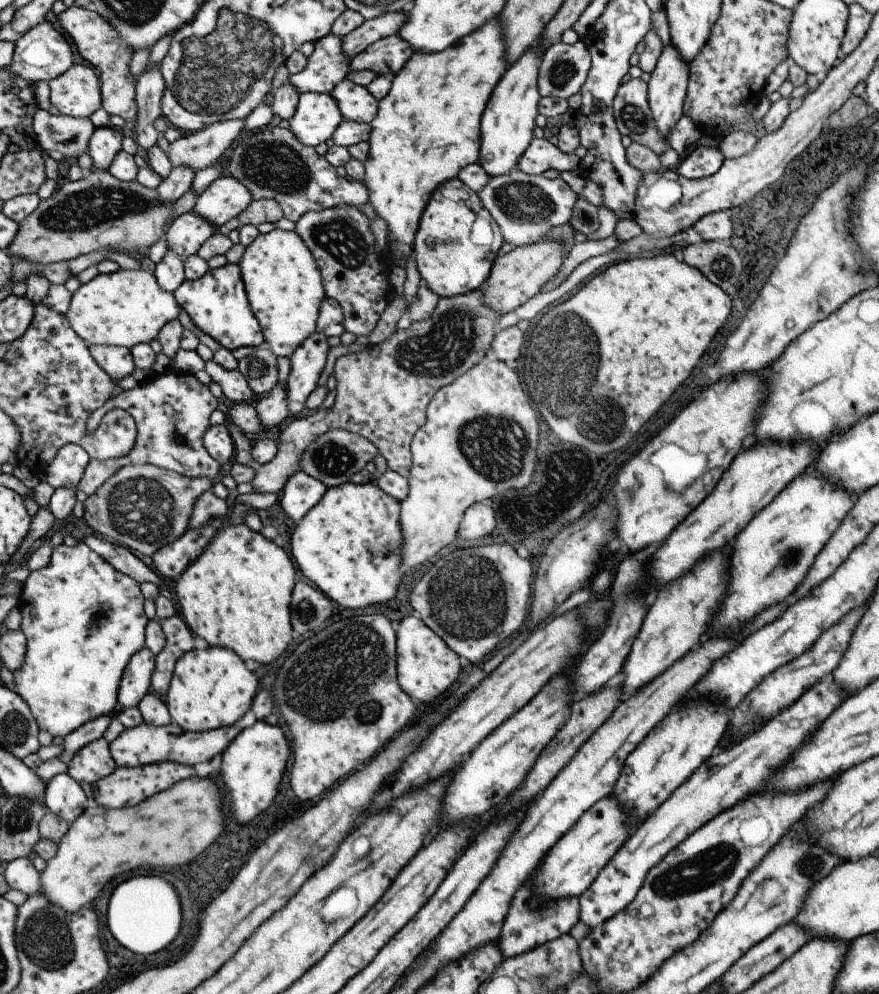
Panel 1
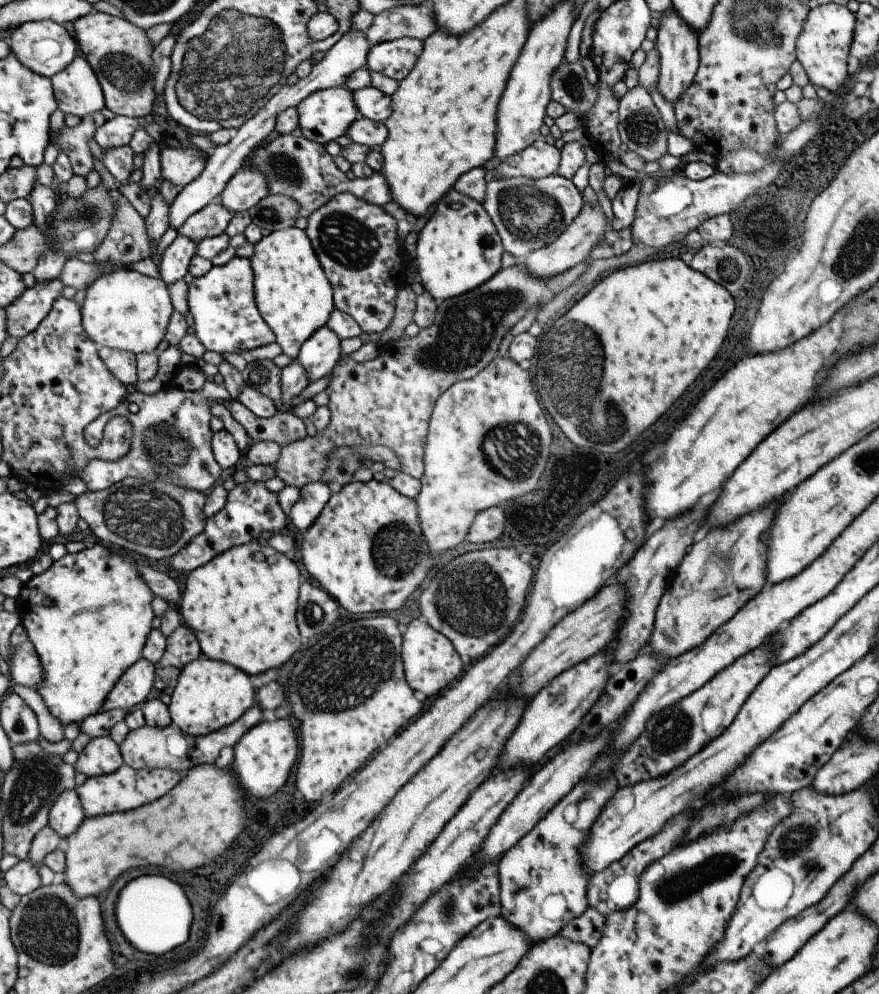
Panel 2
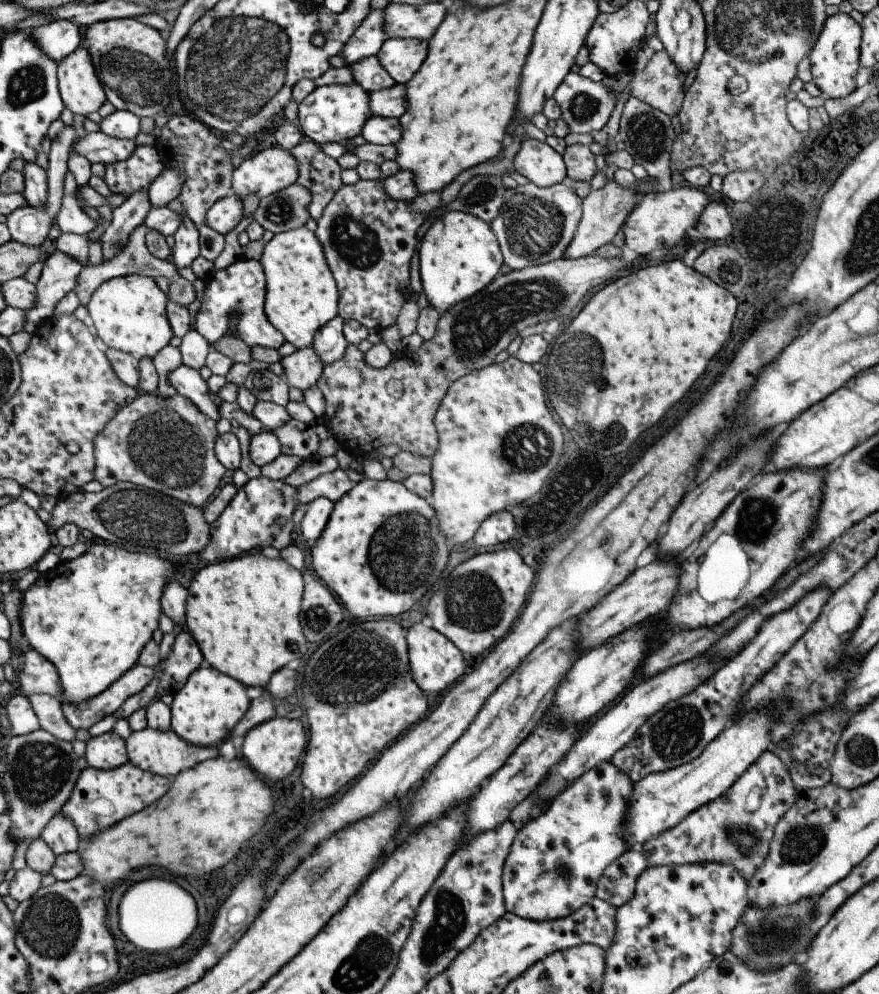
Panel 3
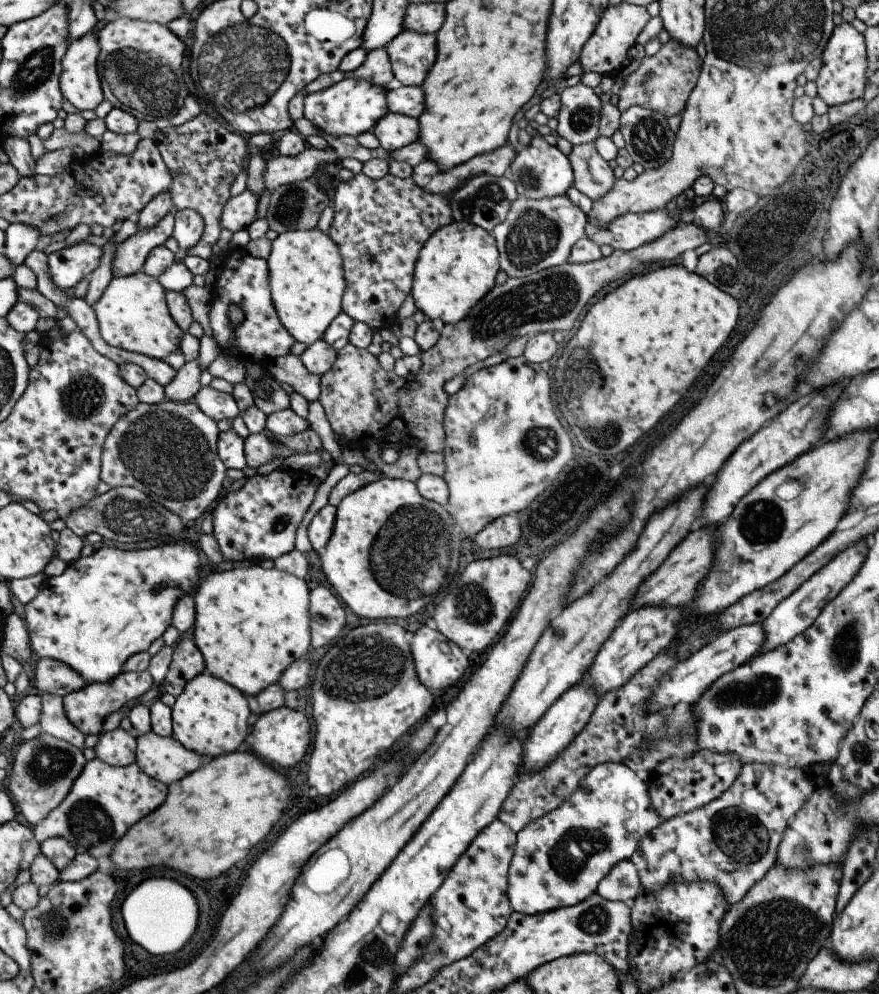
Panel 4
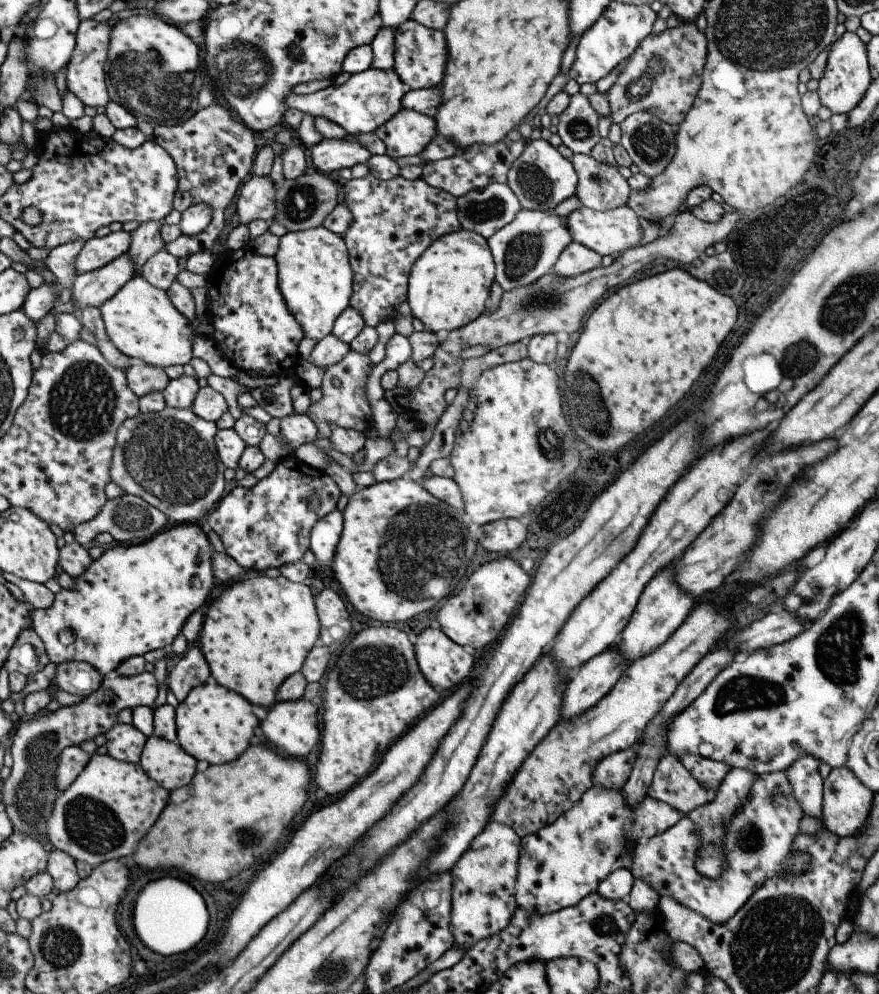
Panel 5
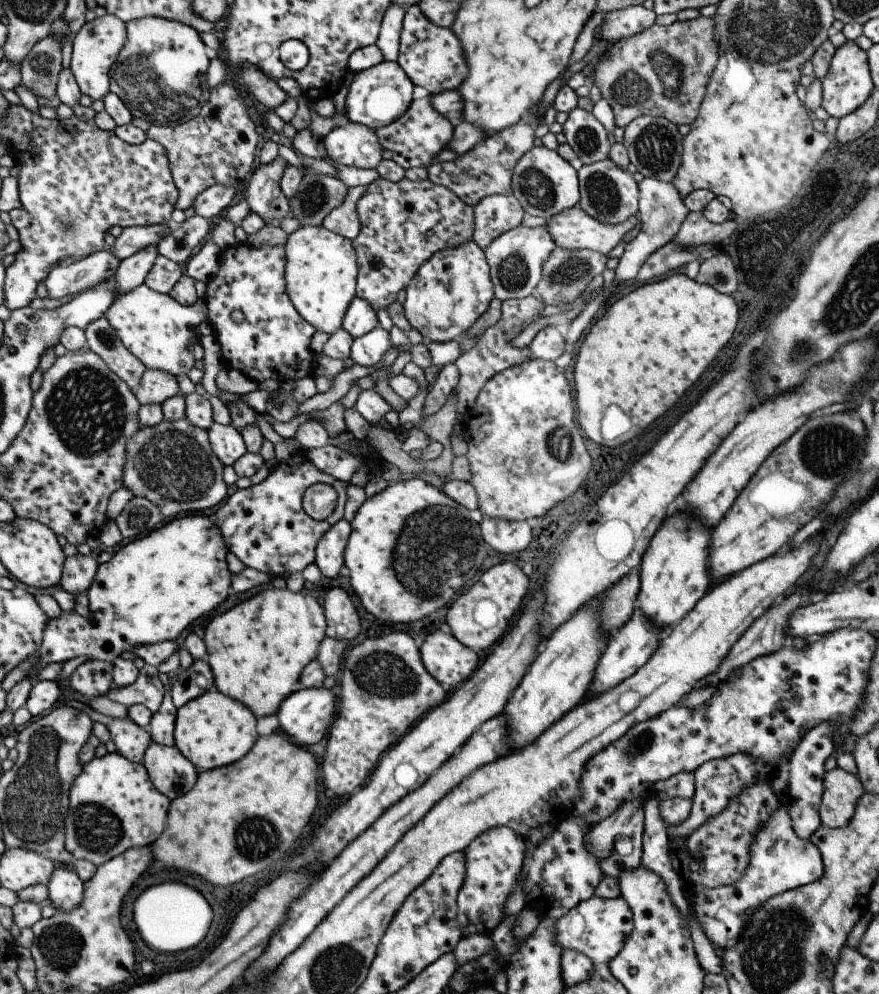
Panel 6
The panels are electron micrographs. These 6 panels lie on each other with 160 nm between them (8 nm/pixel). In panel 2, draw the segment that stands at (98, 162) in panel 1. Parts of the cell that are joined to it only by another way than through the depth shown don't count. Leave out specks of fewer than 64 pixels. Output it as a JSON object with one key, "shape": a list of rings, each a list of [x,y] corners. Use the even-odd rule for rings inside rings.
{"shape":[[[115,116],[105,121],[93,134],[93,140],[101,148],[117,148],[127,145],[135,130],[138,129],[137,120],[127,116]]]}

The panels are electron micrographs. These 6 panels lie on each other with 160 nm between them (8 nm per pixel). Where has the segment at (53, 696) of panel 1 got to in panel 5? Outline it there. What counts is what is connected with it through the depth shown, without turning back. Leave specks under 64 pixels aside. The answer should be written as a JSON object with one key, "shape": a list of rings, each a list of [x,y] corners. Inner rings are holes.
{"shape":[[[181,523],[170,524],[161,532],[155,534],[153,538],[137,545],[130,546],[113,546],[101,553],[101,556],[94,561],[80,574],[76,579],[72,579],[75,583],[73,590],[61,589],[57,594],[54,594],[53,602],[45,607],[35,608],[31,615],[31,628],[33,632],[41,639],[45,652],[47,653],[49,662],[54,662],[56,665],[59,663],[66,663],[69,661],[85,661],[88,662],[101,676],[110,676],[113,674],[114,668],[127,658],[134,656],[142,656],[145,652],[150,650],[157,650],[157,648],[166,648],[173,642],[175,636],[180,633],[182,626],[185,624],[190,614],[202,606],[207,606],[210,601],[209,592],[216,584],[211,568],[210,558],[213,552],[212,546],[208,541],[205,534],[206,528],[202,524],[196,523]]]}

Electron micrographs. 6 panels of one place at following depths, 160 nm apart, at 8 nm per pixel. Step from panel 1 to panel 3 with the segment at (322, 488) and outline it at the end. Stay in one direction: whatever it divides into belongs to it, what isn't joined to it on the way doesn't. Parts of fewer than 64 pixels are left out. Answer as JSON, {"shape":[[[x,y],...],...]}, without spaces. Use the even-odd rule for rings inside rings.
{"shape":[[[317,497],[308,503],[300,524],[296,526],[300,538],[315,542],[323,532],[332,508],[333,503],[323,497]]]}

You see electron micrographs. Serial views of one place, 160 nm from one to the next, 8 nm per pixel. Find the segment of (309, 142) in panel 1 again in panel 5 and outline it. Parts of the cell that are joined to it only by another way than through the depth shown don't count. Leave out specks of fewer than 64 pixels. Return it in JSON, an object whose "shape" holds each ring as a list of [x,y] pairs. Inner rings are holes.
{"shape":[[[369,67],[364,71],[352,74],[339,87],[333,84],[308,95],[289,93],[284,105],[287,109],[300,110],[302,114],[311,114],[314,118],[325,118],[339,125],[347,135],[358,135],[373,132],[385,124],[402,108],[402,96],[408,88],[394,70],[381,70]]]}

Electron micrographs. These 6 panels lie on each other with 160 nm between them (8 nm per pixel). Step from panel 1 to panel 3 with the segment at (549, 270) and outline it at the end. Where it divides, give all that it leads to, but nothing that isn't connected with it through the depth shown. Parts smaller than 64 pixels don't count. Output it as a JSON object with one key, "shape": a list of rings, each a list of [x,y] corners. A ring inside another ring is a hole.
{"shape":[[[611,179],[602,188],[590,189],[589,194],[582,198],[580,221],[571,242],[566,246],[563,258],[576,259],[586,257],[593,254],[595,249],[609,243],[611,238],[620,230],[625,217],[639,201],[640,196],[636,195],[635,183],[623,188]]]}

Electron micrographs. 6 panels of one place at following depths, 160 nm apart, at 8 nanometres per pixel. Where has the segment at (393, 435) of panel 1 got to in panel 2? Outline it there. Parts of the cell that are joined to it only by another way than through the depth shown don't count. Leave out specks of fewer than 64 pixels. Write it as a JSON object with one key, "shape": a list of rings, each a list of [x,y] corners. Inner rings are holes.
{"shape":[[[517,260],[516,264],[507,268],[500,268],[489,280],[486,280],[482,285],[479,285],[473,290],[467,291],[465,294],[460,294],[459,296],[448,298],[438,302],[436,307],[436,314],[431,326],[427,328],[421,328],[414,336],[407,337],[406,335],[401,336],[399,340],[395,340],[395,344],[389,351],[377,354],[377,358],[373,360],[367,360],[367,362],[356,362],[351,360],[349,356],[342,355],[343,358],[339,360],[335,367],[329,373],[329,384],[325,388],[324,392],[328,395],[328,404],[326,405],[331,413],[329,416],[329,422],[322,430],[316,430],[314,436],[305,436],[301,440],[296,442],[291,442],[291,444],[285,444],[285,446],[280,447],[280,454],[277,461],[273,464],[273,472],[275,472],[275,477],[282,480],[285,486],[293,486],[297,489],[301,488],[303,484],[307,482],[312,482],[319,480],[323,476],[323,468],[327,464],[327,454],[331,450],[335,450],[337,446],[381,446],[389,450],[393,450],[393,454],[397,456],[399,460],[399,468],[397,470],[403,474],[407,474],[412,478],[419,479],[423,473],[423,442],[425,442],[425,434],[427,434],[427,426],[429,418],[431,417],[431,410],[433,409],[435,400],[439,398],[443,391],[447,390],[451,384],[457,381],[462,381],[472,376],[475,376],[480,370],[483,370],[484,366],[487,366],[491,360],[493,360],[497,355],[497,346],[501,342],[501,338],[505,336],[505,333],[509,332],[510,328],[516,324],[516,322],[524,316],[527,311],[530,311],[534,307],[542,307],[547,304],[557,293],[564,291],[569,288],[574,282],[589,268],[589,263],[576,264],[569,268],[569,270],[560,272],[559,274],[554,274],[548,277],[536,277],[531,273],[528,273],[526,266],[521,264],[520,260]]]}

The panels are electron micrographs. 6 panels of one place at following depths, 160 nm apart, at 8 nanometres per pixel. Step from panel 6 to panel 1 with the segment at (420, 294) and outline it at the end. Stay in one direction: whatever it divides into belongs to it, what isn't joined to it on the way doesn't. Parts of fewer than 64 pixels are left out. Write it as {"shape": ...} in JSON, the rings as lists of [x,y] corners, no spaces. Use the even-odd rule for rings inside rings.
{"shape":[[[455,178],[431,193],[421,213],[411,249],[417,272],[425,280],[428,289],[438,297],[454,297],[485,284],[502,244],[499,227],[485,210],[476,192]],[[442,187],[461,188],[465,190],[467,199],[458,202],[445,199],[441,195]]]}

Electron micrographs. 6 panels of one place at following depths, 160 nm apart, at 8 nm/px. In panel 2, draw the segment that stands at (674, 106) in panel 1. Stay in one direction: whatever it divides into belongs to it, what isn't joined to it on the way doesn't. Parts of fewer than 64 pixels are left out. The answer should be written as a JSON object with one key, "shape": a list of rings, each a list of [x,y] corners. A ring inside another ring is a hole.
{"shape":[[[670,8],[661,13],[661,18],[655,22],[657,37],[654,40],[654,48],[659,58],[659,76],[657,76],[657,92],[663,100],[675,104],[675,101],[691,85],[698,66],[697,34],[691,32],[691,28],[683,22],[683,18],[677,18],[677,14]]]}

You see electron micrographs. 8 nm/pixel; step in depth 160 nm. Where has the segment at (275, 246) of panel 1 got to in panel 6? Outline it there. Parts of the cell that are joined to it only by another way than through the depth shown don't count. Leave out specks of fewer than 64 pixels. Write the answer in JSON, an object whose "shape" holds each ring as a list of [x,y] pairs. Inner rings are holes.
{"shape":[[[299,226],[283,246],[286,293],[295,310],[316,331],[333,334],[353,300],[358,273],[356,252],[350,240],[319,226]]]}

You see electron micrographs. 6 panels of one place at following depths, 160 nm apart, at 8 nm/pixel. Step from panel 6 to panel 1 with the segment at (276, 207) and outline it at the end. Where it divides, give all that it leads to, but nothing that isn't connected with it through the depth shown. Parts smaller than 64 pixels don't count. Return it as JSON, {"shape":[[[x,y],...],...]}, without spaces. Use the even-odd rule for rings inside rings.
{"shape":[[[189,211],[170,222],[163,237],[166,239],[166,248],[176,252],[184,261],[189,255],[195,255],[205,240],[217,232],[219,230],[212,222]]]}

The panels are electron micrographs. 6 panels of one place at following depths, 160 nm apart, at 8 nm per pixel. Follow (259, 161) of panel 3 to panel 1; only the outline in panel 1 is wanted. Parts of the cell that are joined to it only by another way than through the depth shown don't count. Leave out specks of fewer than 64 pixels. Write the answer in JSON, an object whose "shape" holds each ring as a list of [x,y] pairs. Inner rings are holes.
{"shape":[[[221,176],[196,198],[191,212],[205,217],[219,228],[251,201],[252,194],[235,177]]]}

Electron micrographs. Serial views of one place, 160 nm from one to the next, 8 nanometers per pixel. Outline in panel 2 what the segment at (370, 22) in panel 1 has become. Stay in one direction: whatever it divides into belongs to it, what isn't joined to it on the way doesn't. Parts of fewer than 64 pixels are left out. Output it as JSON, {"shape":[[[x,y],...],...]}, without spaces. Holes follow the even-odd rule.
{"shape":[[[422,4],[397,6],[375,15],[371,26],[364,30],[363,34],[365,42],[372,47],[402,37],[423,41],[435,30],[430,6]]]}

